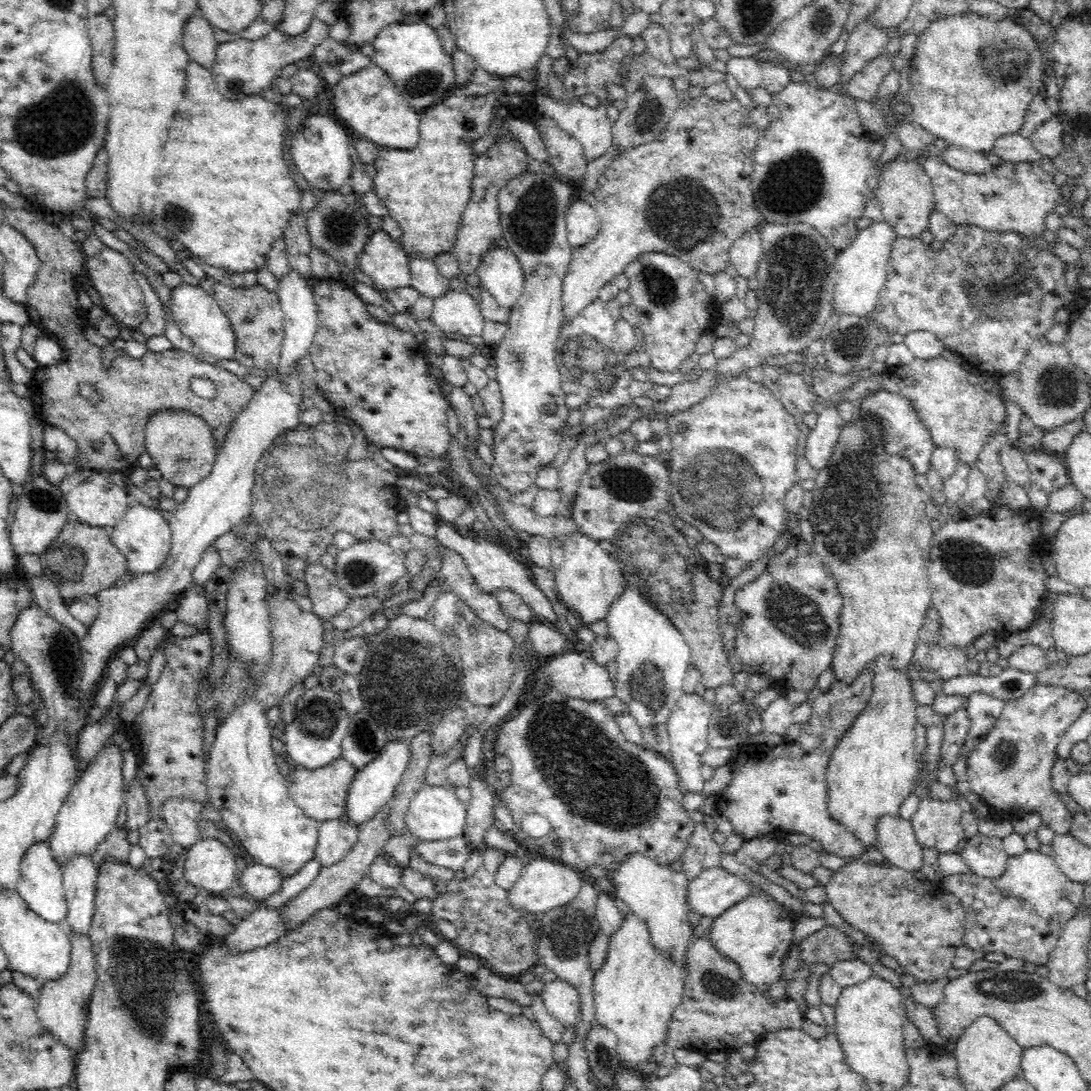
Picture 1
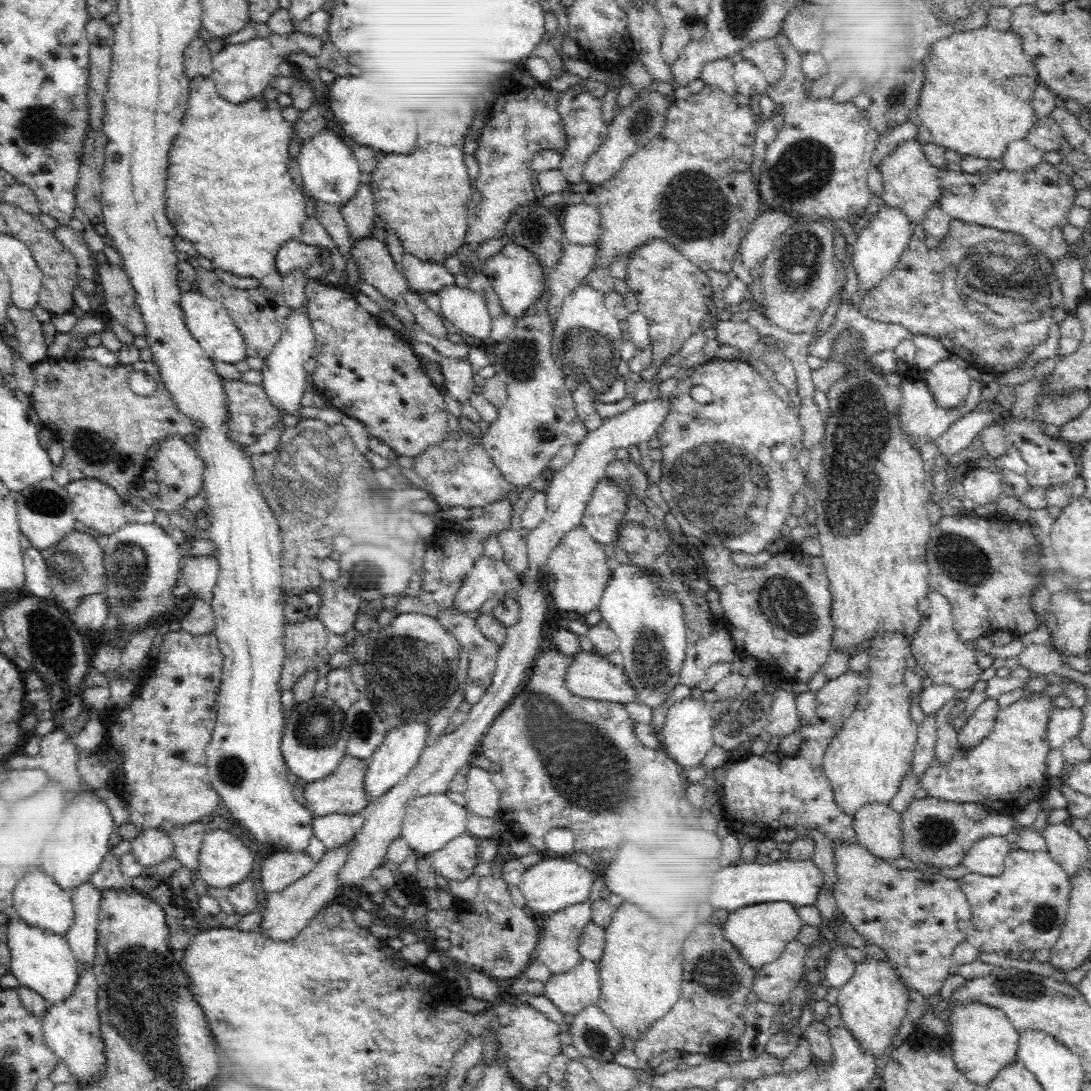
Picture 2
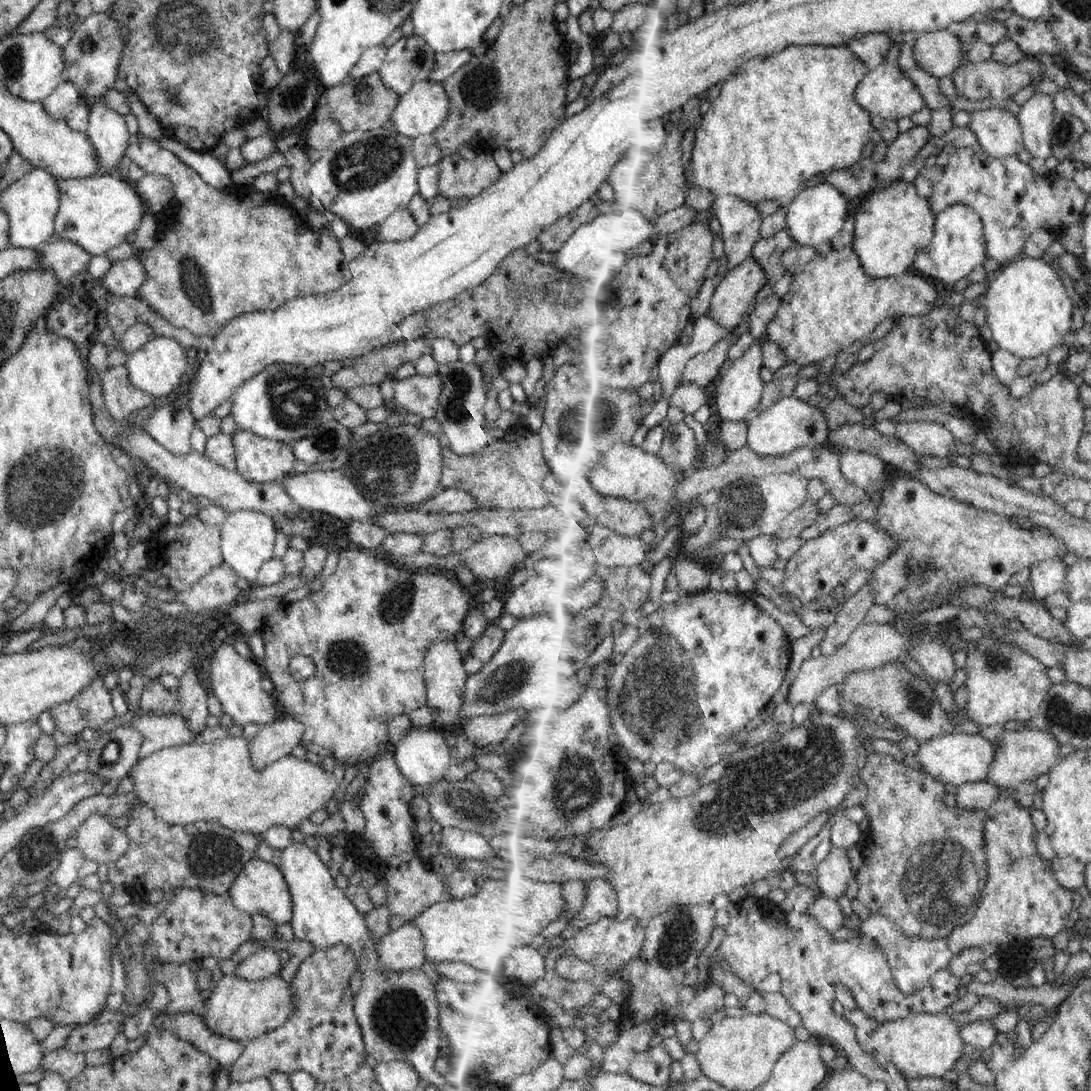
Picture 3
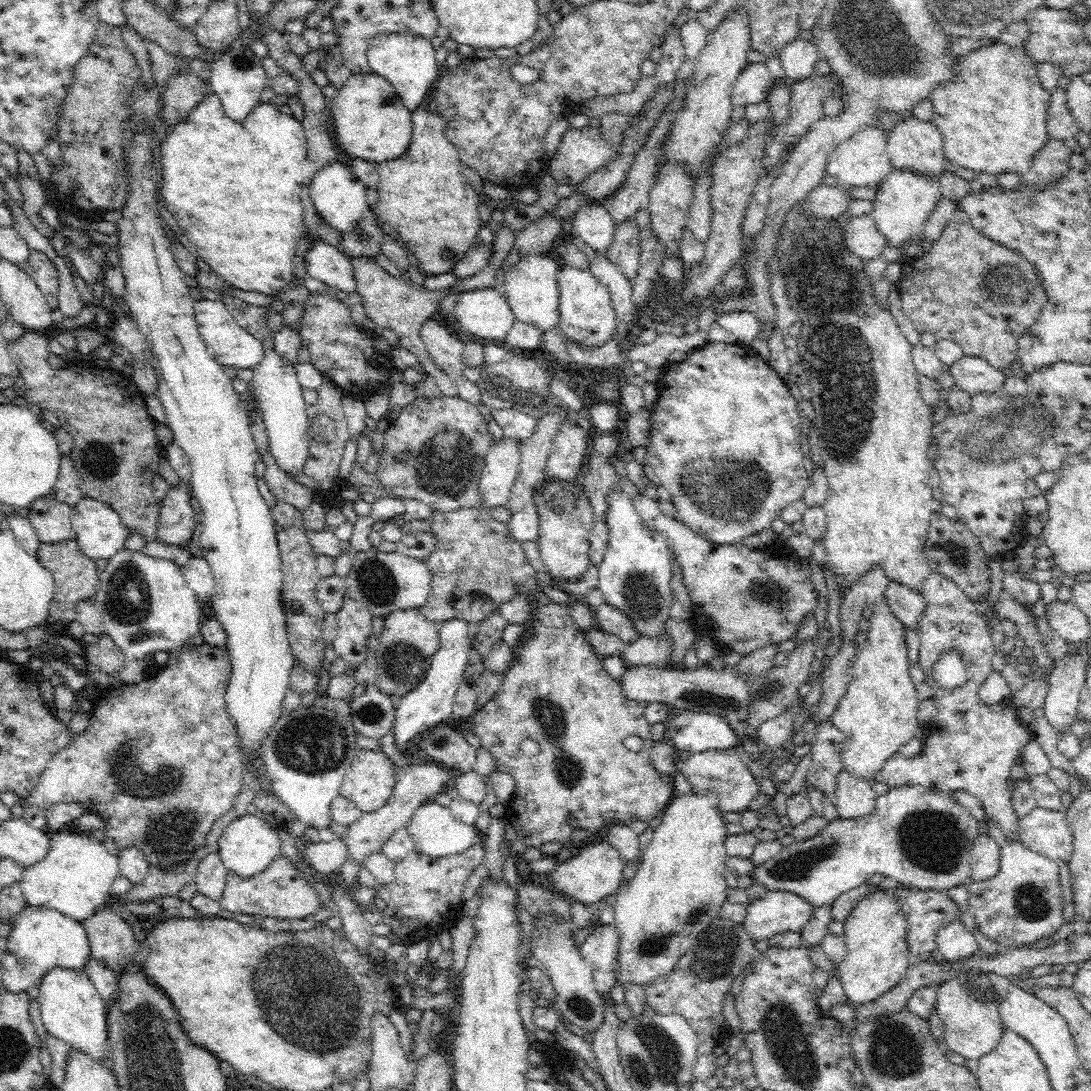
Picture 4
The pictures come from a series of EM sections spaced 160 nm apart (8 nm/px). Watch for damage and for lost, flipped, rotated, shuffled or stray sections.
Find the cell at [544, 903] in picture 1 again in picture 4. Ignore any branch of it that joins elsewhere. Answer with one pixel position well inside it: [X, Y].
[597, 872]

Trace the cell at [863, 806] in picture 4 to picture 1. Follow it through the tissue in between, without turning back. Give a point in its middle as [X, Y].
[894, 837]

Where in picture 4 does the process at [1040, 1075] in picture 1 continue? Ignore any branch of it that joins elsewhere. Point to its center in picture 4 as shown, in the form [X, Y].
[1039, 1023]

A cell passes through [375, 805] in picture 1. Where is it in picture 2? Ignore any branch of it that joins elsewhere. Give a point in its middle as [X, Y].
[399, 754]

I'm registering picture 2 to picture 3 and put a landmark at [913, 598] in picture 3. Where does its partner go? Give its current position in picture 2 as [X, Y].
[727, 216]

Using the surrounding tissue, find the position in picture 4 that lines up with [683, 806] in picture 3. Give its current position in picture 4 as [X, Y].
[833, 505]

